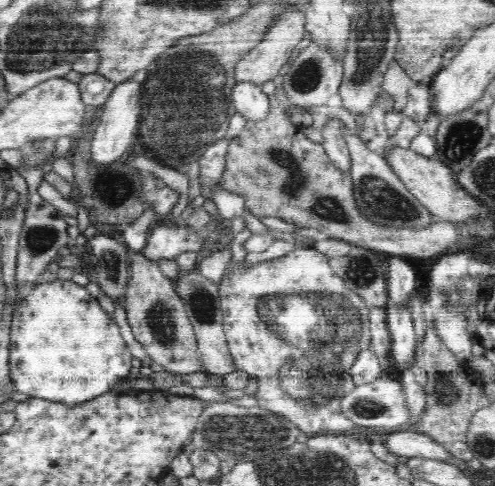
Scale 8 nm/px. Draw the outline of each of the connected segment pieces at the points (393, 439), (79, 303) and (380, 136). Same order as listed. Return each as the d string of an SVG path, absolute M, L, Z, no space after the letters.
M408 429L390 434L385 444L390 452L402 459L422 457L448 462L455 457L431 437Z
M56 279L52 282L40 281L28 294L27 298L19 304L15 309L11 318L11 344L10 344L10 373L11 380L14 383L14 390L25 393L30 397L43 398L52 402L64 403L65 405L72 406L80 403L92 400L93 398L102 396L104 393L110 391L110 388L114 388L116 384L120 384L122 379L127 378L131 372L132 360L135 358L127 348L121 334L120 328L116 324L115 320L111 318L102 308L101 304L94 298L88 290L82 286L76 284L72 280L60 280Z
M382 93L375 105L364 115L361 135L364 145L368 149L379 152L388 144L389 134L385 127L385 116L394 107L394 98L388 93Z

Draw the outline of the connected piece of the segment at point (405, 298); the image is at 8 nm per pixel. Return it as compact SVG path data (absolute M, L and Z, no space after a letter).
M396 255L389 256L386 278L388 289L387 309L394 308L394 306L406 306L406 303L411 303L414 294L420 291L415 286L416 272L412 265L408 263L408 258Z

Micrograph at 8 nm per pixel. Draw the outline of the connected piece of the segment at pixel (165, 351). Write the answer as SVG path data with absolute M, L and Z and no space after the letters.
M128 252L130 280L127 284L126 309L132 333L142 345L153 363L171 374L192 374L202 372L202 362L194 330L184 309L182 299L175 291L174 280L169 279L156 261L144 255Z

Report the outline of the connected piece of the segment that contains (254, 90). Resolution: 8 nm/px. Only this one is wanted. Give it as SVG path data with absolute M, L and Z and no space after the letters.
M236 81L231 88L230 100L246 120L262 120L270 110L270 98L262 91L262 85Z

